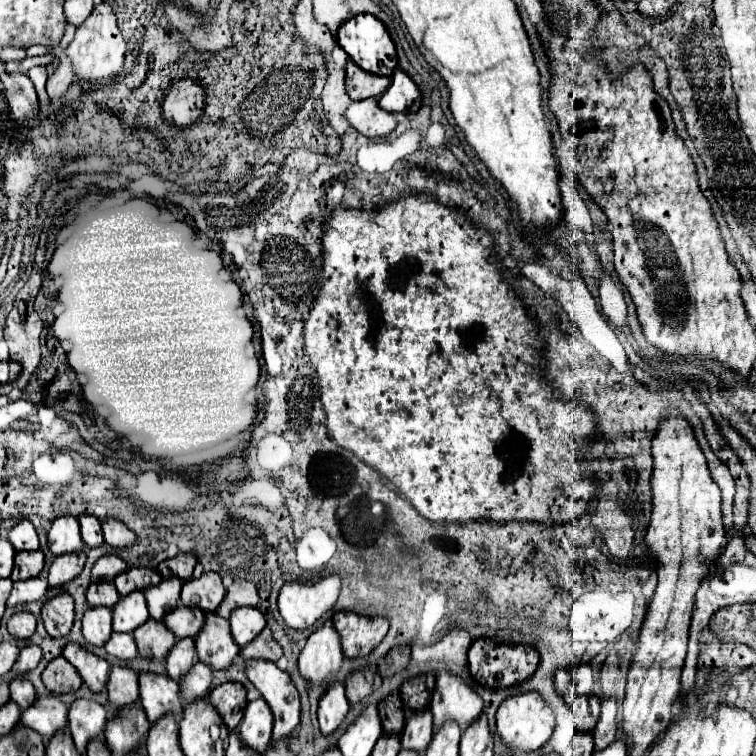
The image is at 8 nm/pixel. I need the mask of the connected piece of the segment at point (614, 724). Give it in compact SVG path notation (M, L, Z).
M616 698L602 700L602 716L592 730L594 736L594 750L602 750L602 746L612 744L618 730L618 702Z

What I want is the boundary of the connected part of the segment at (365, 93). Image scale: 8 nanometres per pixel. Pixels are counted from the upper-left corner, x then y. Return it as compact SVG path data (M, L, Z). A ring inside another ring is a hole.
M352 60L346 64L346 90L352 100L366 100L380 96L390 84L388 76L378 76L362 70Z

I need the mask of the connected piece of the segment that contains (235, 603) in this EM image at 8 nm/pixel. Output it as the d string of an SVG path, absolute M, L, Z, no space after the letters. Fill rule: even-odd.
M234 580L234 584L226 590L226 598L224 598L222 606L218 606L216 614L222 618L230 618L232 610L236 610L240 606L256 608L256 604L258 604L256 586L248 580Z

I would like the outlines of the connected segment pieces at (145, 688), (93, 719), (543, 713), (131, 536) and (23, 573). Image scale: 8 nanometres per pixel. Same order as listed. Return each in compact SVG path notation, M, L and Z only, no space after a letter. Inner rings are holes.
M142 672L140 674L140 704L152 724L168 714L172 714L176 720L182 720L184 716L180 686L168 676Z
M76 700L70 706L70 732L74 738L74 746L80 754L86 754L86 746L90 740L98 738L108 722L108 714L104 706L94 700Z
M528 692L504 700L496 712L496 734L510 750L534 752L542 748L554 730L554 714L538 692Z
M118 520L102 522L102 530L104 530L106 544L110 544L114 548L128 548L128 546L134 546L134 542L136 542L136 534L130 532L126 526L122 526L122 522L118 522Z
M36 550L36 552L18 552L10 578L14 582L36 578L36 576L40 576L42 568L44 568L44 554L40 550Z

